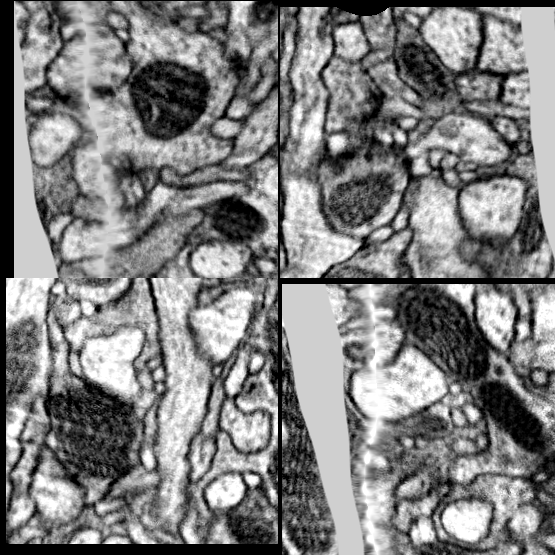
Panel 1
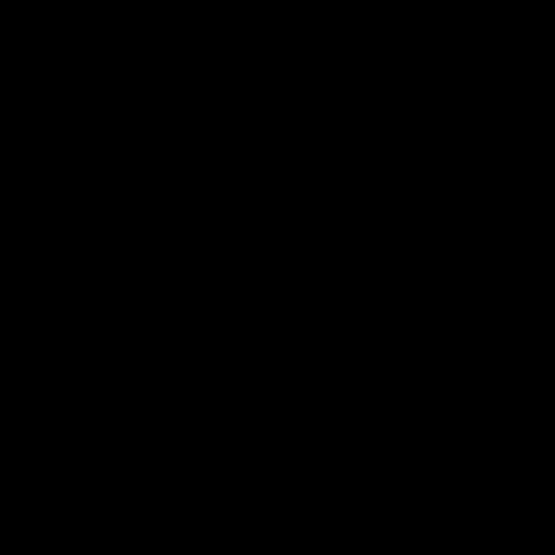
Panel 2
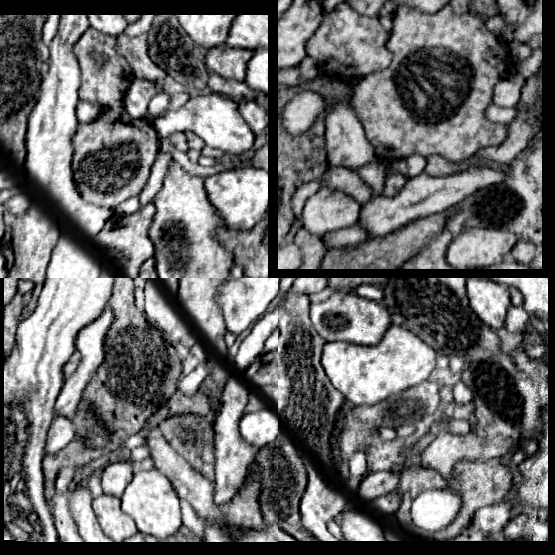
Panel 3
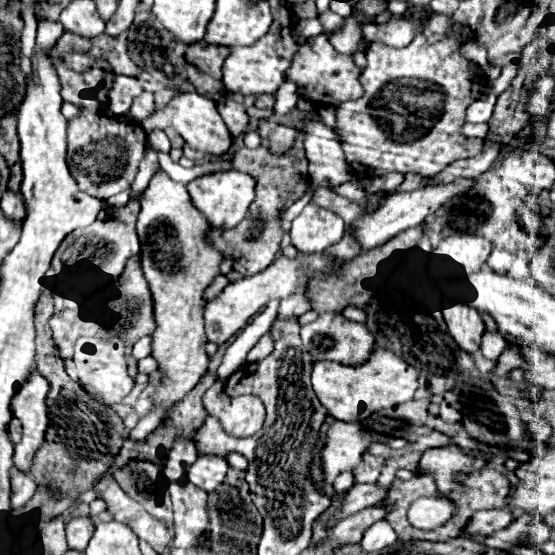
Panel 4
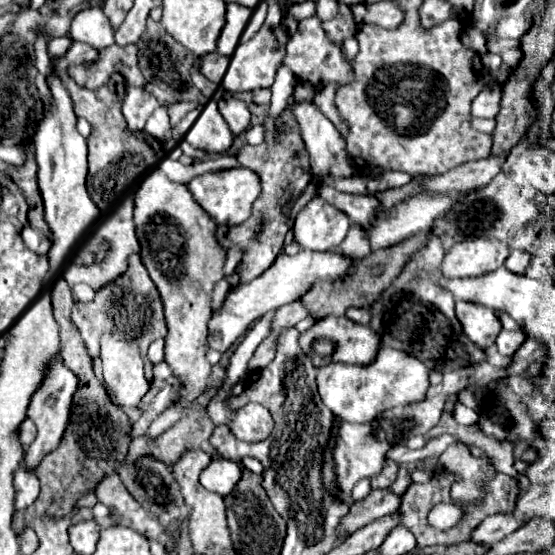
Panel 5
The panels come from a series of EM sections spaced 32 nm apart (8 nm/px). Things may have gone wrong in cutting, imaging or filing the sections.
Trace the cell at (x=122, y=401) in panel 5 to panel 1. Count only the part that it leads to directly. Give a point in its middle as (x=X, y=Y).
(x=107, y=363)

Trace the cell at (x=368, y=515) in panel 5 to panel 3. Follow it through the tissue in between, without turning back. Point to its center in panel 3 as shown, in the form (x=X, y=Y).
(x=374, y=485)

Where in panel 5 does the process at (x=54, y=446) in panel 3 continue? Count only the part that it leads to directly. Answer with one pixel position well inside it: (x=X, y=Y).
(x=27, y=487)

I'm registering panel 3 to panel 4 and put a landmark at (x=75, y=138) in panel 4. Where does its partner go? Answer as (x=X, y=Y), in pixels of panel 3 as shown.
(x=86, y=142)

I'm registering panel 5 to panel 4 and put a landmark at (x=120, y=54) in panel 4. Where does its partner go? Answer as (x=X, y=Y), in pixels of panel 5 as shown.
(x=131, y=67)

